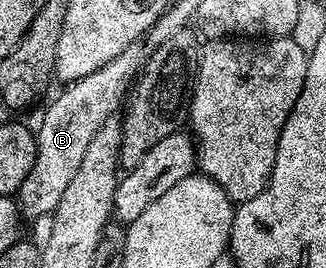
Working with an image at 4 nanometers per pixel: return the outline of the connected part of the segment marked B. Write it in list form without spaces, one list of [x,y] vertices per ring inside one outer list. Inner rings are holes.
[[[137,43],[126,47],[126,51],[122,51],[122,55],[118,55],[114,59],[110,59],[110,63],[106,63],[106,67],[98,67],[98,71],[94,71],[91,75],[86,75],[77,81],[69,81],[63,86],[64,89],[52,102],[48,105],[48,110],[44,113],[44,118],[40,121],[40,126],[35,126],[36,134],[36,154],[34,155],[34,167],[30,167],[30,175],[26,175],[26,179],[22,179],[22,187],[18,194],[18,209],[21,214],[24,213],[28,217],[44,217],[55,213],[58,203],[62,203],[62,194],[66,192],[66,186],[70,183],[70,179],[74,179],[75,172],[78,171],[79,164],[82,163],[82,155],[86,155],[86,147],[90,147],[90,139],[94,139],[94,135],[98,135],[98,127],[102,127],[102,123],[109,120],[113,116],[112,113],[121,108],[122,97],[120,95],[124,91],[124,87],[129,80],[133,80],[134,74],[141,68],[142,62],[146,57],[146,49],[143,44]]]

